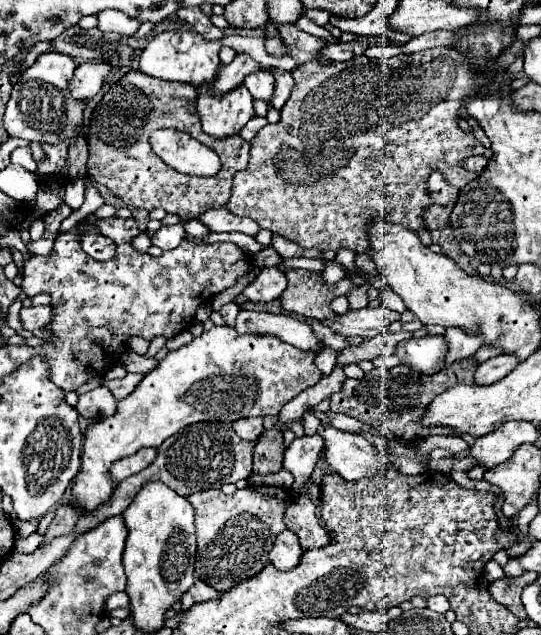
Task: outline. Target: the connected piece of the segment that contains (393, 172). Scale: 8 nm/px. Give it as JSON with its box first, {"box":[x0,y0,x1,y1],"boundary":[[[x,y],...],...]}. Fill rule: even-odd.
{"box":[226,40,524,252],"boundary":[[[516,40],[494,60],[490,72],[472,70],[460,52],[446,46],[416,54],[400,54],[390,60],[358,56],[348,62],[332,62],[330,66],[320,66],[318,62],[302,64],[292,72],[296,86],[280,110],[280,122],[266,124],[252,138],[248,166],[234,174],[234,186],[226,208],[234,216],[252,218],[260,228],[292,240],[300,248],[348,248],[352,252],[366,252],[368,238],[364,222],[368,222],[368,216],[382,216],[390,222],[408,226],[430,246],[432,238],[422,218],[424,210],[432,204],[426,186],[428,176],[440,170],[446,182],[456,188],[464,188],[478,178],[478,174],[462,168],[462,160],[484,154],[486,148],[470,132],[460,130],[456,118],[464,100],[472,98],[492,74],[506,70],[516,56],[524,52],[524,46],[524,42]]]}

